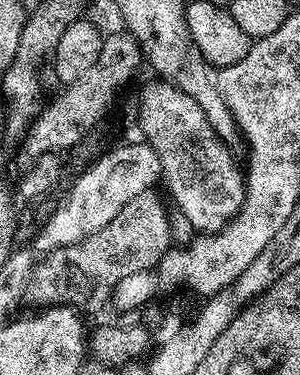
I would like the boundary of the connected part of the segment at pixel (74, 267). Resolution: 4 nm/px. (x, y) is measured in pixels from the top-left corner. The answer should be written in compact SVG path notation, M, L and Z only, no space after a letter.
M149 190L136 194L112 222L96 234L75 245L45 253L30 281L29 299L34 299L38 306L70 305L88 314L106 303L109 305L124 278L156 266L163 254L172 248L170 216L166 213L165 202L156 193Z

